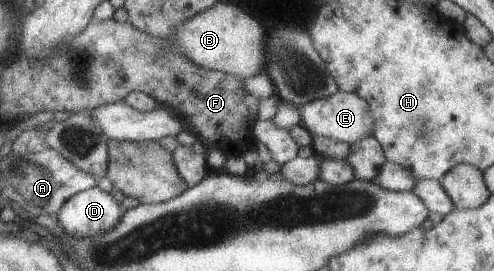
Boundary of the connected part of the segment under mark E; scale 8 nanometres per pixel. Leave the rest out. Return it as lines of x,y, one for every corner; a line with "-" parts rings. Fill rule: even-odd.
338,90
337,93
329,97
319,98
310,101
305,105
297,106
297,111
301,113
302,125
310,131
312,136
329,137
335,140
347,142
350,145
373,136
375,119
371,109
362,97
357,97
357,93

